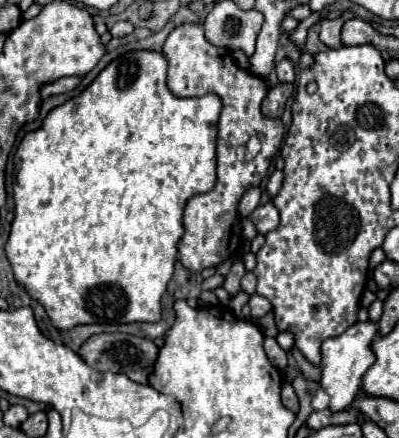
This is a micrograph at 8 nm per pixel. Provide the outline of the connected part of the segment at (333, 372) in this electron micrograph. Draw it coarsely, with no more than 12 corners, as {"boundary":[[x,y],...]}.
{"boundary":[[373,322],[321,346],[329,410],[347,410],[375,362]]}

